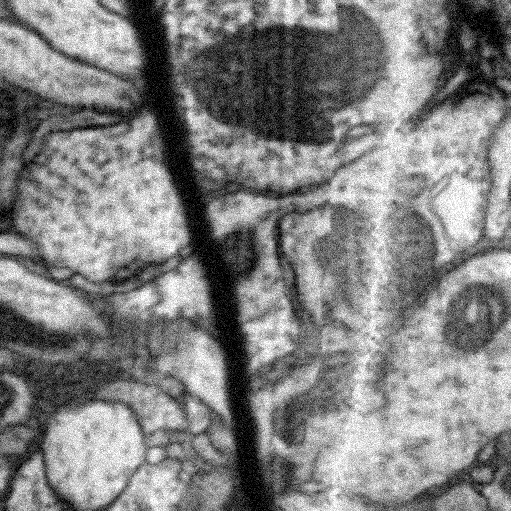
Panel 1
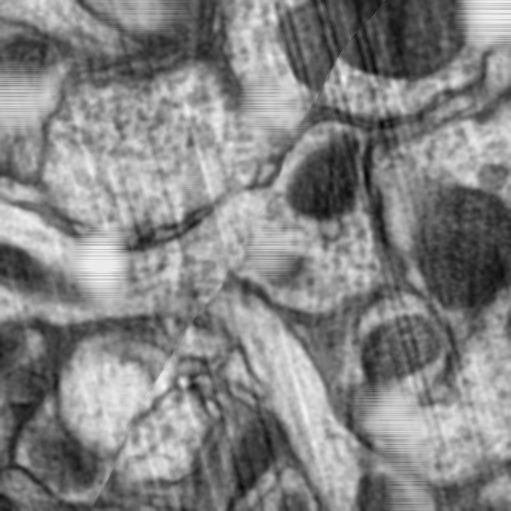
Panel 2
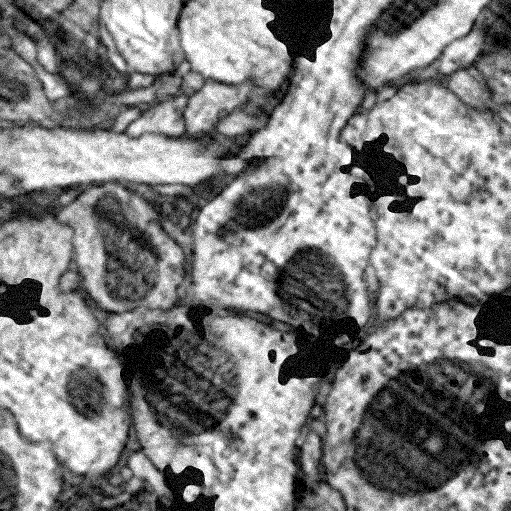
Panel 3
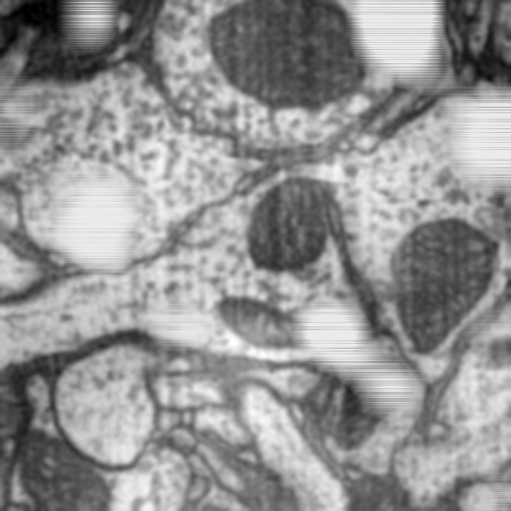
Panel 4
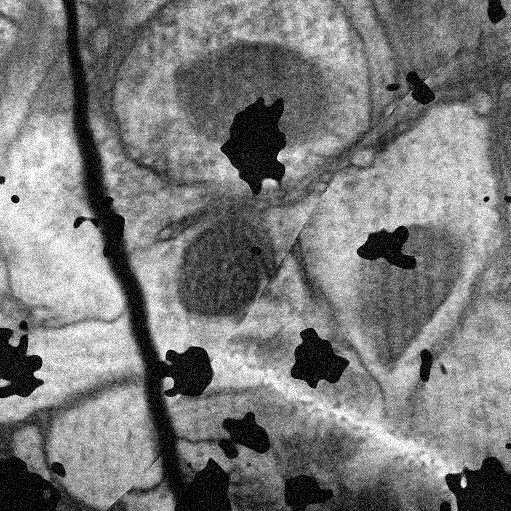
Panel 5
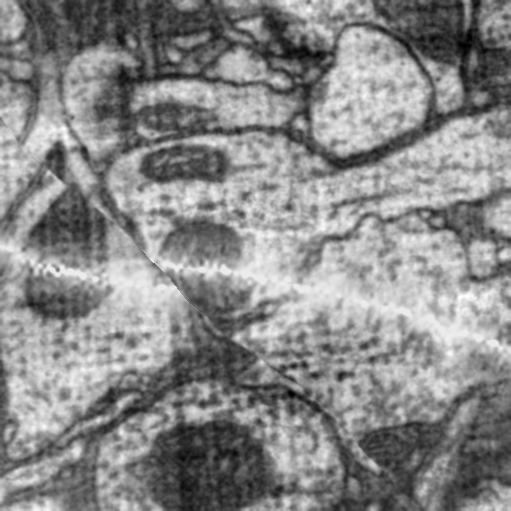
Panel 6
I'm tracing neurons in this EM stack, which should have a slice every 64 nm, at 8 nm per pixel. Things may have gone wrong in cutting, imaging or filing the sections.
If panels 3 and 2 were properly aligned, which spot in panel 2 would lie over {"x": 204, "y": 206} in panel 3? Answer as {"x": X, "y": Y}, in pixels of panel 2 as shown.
{"x": 312, "y": 318}

